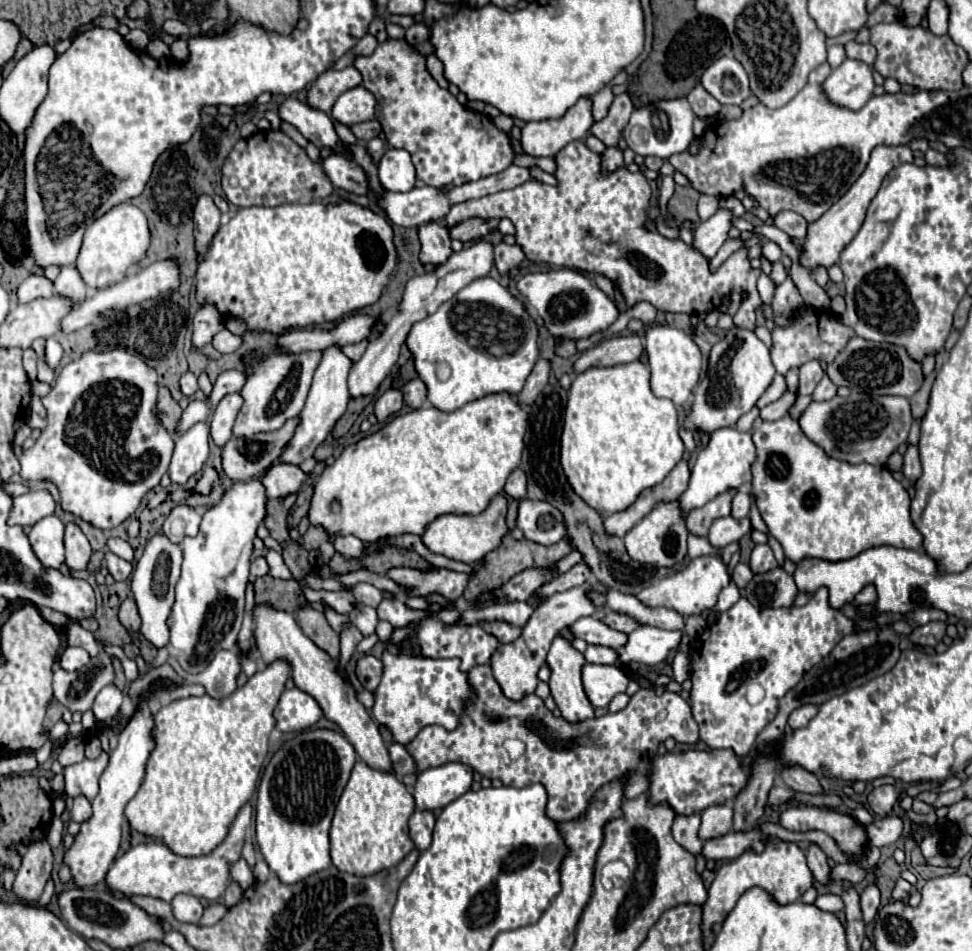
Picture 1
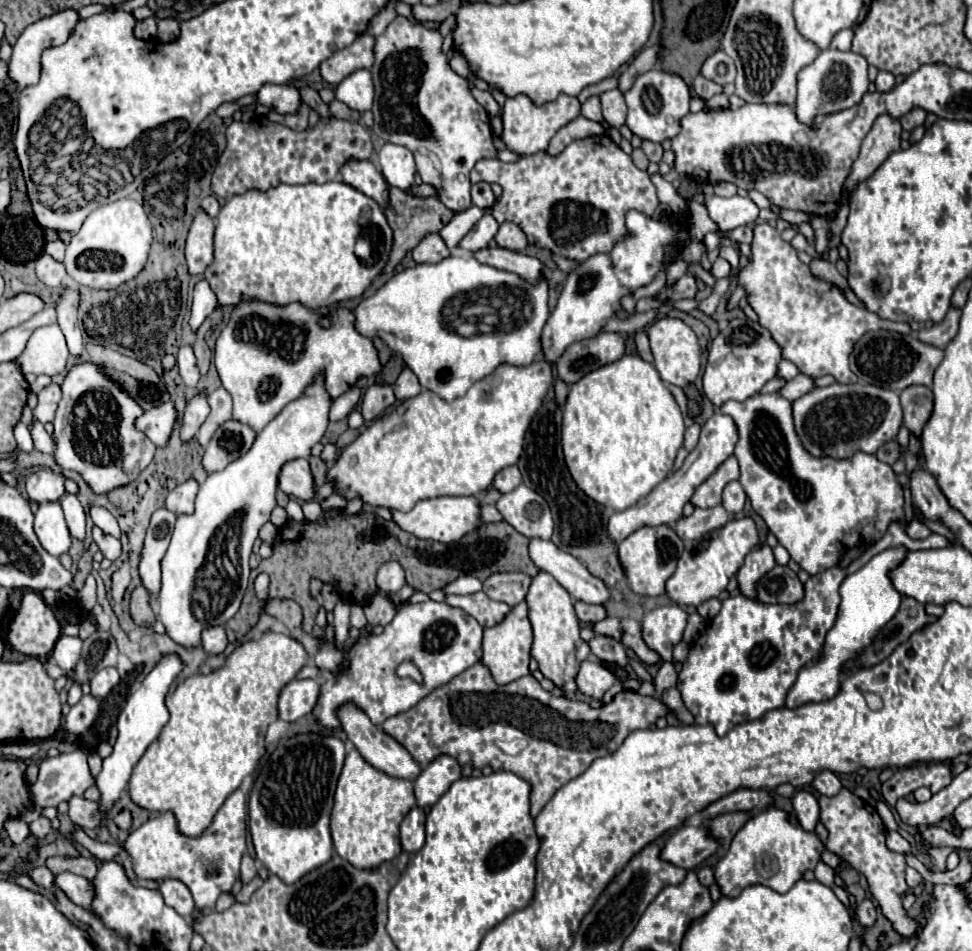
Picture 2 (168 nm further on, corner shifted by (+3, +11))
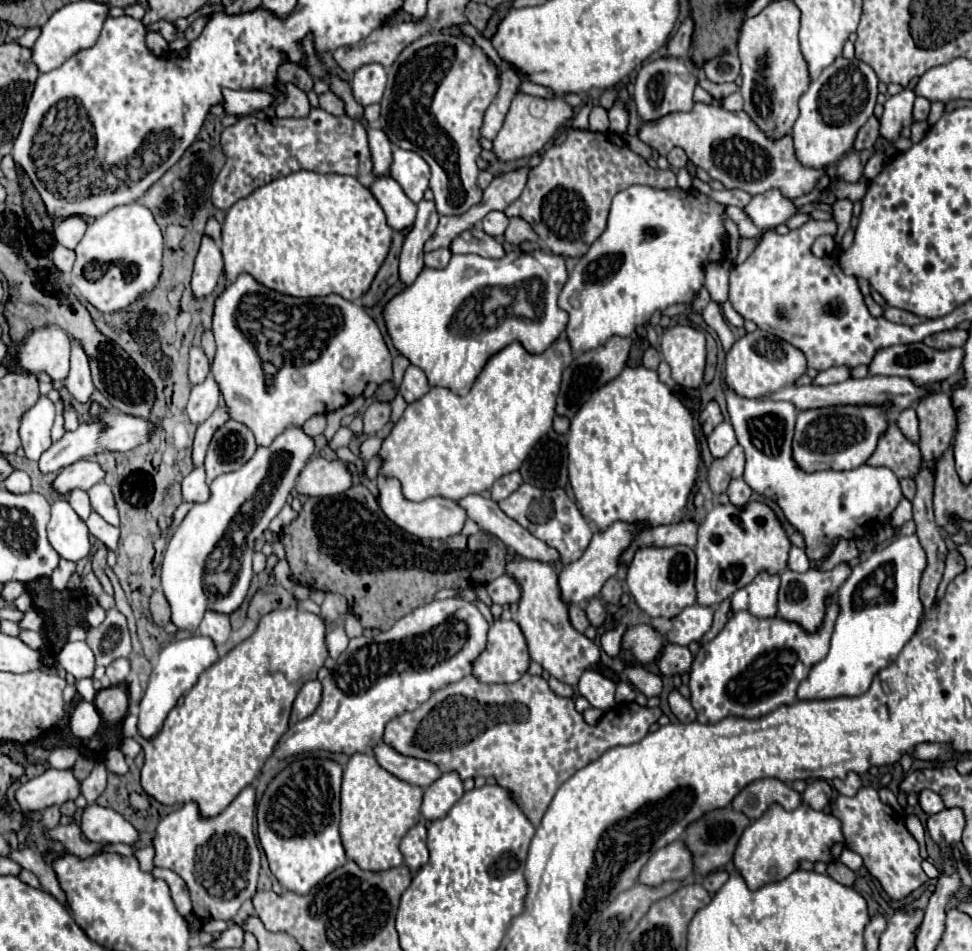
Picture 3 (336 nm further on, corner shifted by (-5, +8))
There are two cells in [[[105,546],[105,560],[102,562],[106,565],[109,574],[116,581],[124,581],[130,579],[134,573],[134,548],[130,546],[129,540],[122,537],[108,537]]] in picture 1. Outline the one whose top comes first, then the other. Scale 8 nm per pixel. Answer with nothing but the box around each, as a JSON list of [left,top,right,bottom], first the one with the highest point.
[[105,537,134,560],[102,550,134,581]]

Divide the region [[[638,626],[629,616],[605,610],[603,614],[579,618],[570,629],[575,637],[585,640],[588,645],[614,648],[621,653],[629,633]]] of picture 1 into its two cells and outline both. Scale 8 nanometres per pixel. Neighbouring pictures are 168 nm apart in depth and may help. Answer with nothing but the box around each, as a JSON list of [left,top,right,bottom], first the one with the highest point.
[[599,610,640,635],[570,614,628,653]]

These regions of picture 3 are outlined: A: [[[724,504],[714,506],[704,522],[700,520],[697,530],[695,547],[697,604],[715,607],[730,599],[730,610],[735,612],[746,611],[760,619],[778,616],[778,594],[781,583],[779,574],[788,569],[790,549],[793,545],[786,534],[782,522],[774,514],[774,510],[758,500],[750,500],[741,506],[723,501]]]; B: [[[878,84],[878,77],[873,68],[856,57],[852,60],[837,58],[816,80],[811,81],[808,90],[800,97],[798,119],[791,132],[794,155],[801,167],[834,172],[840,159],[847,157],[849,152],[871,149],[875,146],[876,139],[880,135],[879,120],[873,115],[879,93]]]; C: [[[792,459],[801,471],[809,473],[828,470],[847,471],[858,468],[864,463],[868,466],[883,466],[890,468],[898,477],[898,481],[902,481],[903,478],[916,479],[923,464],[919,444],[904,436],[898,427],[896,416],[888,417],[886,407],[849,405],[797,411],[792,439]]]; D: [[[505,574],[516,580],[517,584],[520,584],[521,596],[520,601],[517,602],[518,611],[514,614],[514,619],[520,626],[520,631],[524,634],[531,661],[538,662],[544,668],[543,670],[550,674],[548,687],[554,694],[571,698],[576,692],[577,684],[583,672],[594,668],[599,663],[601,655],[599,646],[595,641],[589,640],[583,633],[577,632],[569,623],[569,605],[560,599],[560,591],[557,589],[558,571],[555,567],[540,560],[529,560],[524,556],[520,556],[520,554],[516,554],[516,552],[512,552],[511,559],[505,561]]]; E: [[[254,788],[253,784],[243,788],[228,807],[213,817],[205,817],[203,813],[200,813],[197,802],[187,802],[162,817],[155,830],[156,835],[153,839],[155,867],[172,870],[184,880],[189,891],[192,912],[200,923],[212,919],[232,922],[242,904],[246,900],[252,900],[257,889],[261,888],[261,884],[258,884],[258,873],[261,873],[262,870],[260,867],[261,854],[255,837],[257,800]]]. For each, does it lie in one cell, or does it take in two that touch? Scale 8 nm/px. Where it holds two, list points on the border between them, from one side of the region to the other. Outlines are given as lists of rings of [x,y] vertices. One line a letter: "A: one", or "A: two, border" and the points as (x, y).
A: two, border (778, 575), (762, 571), (749, 583), (741, 587), (730, 599)
B: two, border (872, 114), (859, 128), (850, 148), (851, 150)
C: two, border (888, 417), (886, 419), (887, 425), (877, 438), (875, 448), (865, 460), (865, 463)
D: two, border (551, 676), (553, 675), (575, 688)
E: one

